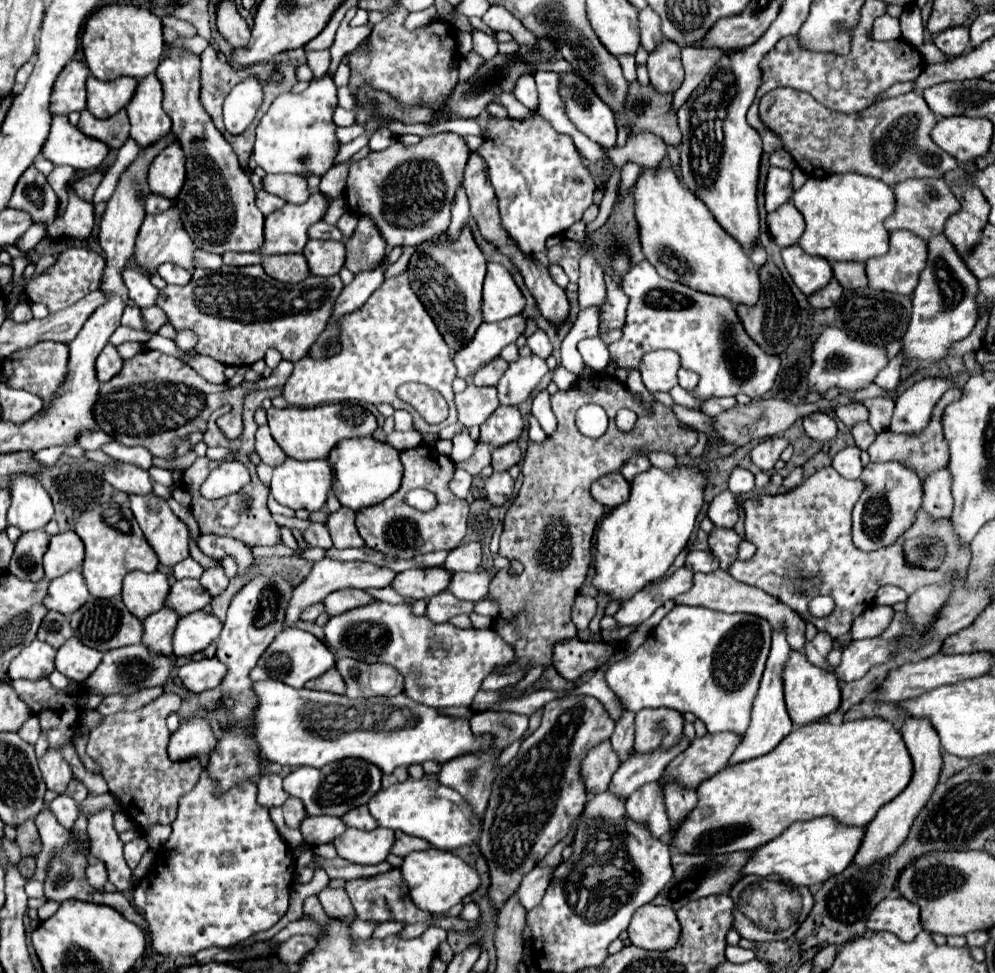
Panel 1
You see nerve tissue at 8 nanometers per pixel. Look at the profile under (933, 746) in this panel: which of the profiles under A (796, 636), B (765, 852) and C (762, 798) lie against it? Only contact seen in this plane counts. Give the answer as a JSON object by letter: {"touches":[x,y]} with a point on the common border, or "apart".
{"A":"apart","B":{"touches":[861,843]},"C":{"touches":[908,781]}}

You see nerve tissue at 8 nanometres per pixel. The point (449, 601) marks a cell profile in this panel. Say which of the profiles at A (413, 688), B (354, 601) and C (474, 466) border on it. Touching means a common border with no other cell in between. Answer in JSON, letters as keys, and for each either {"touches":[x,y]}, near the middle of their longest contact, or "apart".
{"A":{"touches":[435,622]},"B":"apart","C":"apart"}

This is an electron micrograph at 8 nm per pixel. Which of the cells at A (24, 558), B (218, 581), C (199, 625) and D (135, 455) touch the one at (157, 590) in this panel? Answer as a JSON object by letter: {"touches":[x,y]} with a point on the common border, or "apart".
{"A":"apart","B":"apart","C":"apart","D":"apart"}

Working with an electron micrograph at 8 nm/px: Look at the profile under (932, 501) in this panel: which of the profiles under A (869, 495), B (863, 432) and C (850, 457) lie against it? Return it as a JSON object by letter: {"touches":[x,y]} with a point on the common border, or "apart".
{"A":{"touches":[922,493]},"B":"apart","C":"apart"}

